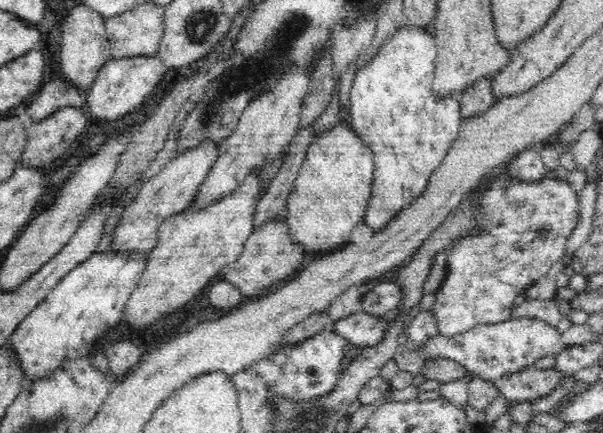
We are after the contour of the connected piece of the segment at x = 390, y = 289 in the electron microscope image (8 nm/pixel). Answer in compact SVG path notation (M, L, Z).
M395 283L376 284L361 299L362 311L381 316L396 309L402 301L402 290Z

